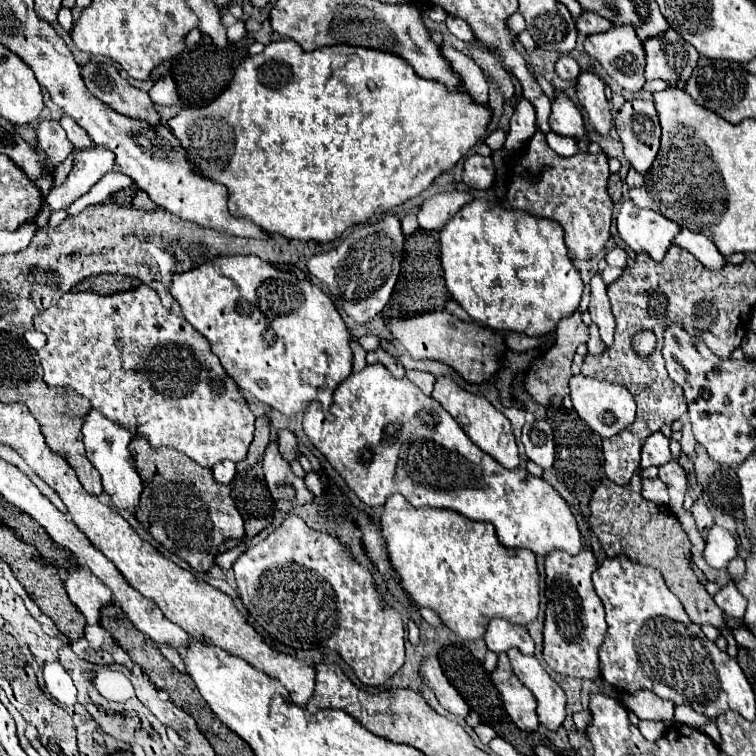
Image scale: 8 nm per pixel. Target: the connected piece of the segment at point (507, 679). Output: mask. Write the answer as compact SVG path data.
M506 653L498 655L498 667L492 673L492 679L494 679L496 689L502 695L502 703L506 707L508 715L512 717L516 727L522 731L528 731L528 733L536 731L540 727L538 713L536 713L536 697L528 691L528 687L524 687L518 681Z

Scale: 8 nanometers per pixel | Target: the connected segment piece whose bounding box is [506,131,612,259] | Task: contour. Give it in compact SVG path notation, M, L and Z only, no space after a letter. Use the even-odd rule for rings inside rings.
M536 131L524 155L514 157L514 177L508 185L506 199L514 209L558 221L564 229L564 241L570 255L578 259L590 259L602 251L610 239L612 199L606 187L608 177L608 157L604 151L598 155L582 153L566 159L556 155L546 145L546 137ZM534 177L538 177L538 181L534 181Z

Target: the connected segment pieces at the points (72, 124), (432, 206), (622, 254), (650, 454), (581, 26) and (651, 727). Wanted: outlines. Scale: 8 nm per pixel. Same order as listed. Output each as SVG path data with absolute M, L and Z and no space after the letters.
M64 115L64 117L60 119L60 125L62 125L62 129L66 131L68 139L72 141L74 149L82 149L82 147L90 147L90 145L92 145L92 139L88 137L88 133L86 133L72 117Z
M442 191L430 197L418 211L420 227L428 231L442 229L444 223L448 223L448 219L454 215L454 211L458 211L470 199L472 199L470 193L460 193L460 191Z
M614 247L608 255L606 255L606 263L610 267L626 267L626 261L628 261L628 253L620 247Z
M660 431L650 435L642 445L642 461L640 467L660 467L670 461L670 449L668 449L668 437L664 437Z
M584 11L584 13L578 17L576 27L578 27L578 31L580 31L580 33L590 35L590 33L600 33L600 31L610 29L610 23L608 23L606 19L602 19L600 15L594 15L594 13Z
M640 721L638 729L640 729L642 737L646 737L646 739L656 739L656 737L664 735L662 721Z

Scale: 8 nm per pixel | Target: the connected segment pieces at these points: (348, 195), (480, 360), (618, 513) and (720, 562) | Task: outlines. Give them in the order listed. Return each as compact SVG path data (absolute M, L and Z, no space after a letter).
M290 39L272 41L270 45L264 47L262 53L252 55L248 59L246 59L246 55L248 55L248 51L246 51L244 45L232 43L232 45L226 45L226 47L198 45L194 49L184 51L178 57L174 57L172 67L170 67L170 71L172 71L170 75L172 75L172 79L178 87L180 99L188 105L182 105L180 113L174 115L168 121L168 127L170 127L172 135L182 143L182 147L184 147L190 163L194 165L194 169L202 177L208 177L210 181L222 183L228 189L228 193L230 193L230 205L228 205L230 215L252 219L262 231L280 233L286 239L334 241L348 227L352 227L356 223L362 223L362 221L370 219L376 213L384 213L384 211L388 211L392 207L398 207L398 205L406 203L408 199L420 195L440 173L452 169L458 163L458 159L462 159L466 155L466 151L484 135L486 125L490 121L490 109L482 107L482 105L476 105L470 99L470 95L466 93L464 87L460 87L458 93L450 95L446 91L446 87L442 87L442 83L420 79L414 73L414 69L408 63L402 63L402 59L398 59L396 55L386 55L386 53L370 51L370 49L364 49L364 47L342 47L342 45L324 47L324 49L316 49L312 53L306 53L306 51L302 51L302 47L298 47L298 43L294 43Z
M428 311L408 319L388 319L386 325L392 337L410 353L412 359L440 361L452 367L468 383L482 383L492 377L498 369L496 357L506 351L504 339L498 333L476 323L460 321L450 311Z
M638 471L634 473L634 479L626 487L620 487L604 479L590 499L590 511L592 511L590 529L596 533L608 557L626 555L628 559L634 559L638 563L646 563L658 569L664 575L668 589L680 599L680 603L684 605L686 613L690 615L694 623L726 627L722 611L718 609L714 599L708 595L704 585L700 585L700 581L696 579L692 571L692 563L686 559L692 547L688 535L684 533L676 515L668 507L656 505L640 497Z
M712 525L708 535L706 535L706 545L704 545L704 561L710 565L710 567L716 567L716 569L726 569L728 567L728 561L734 559L738 553L736 553L736 539L730 531L718 527L718 525Z

